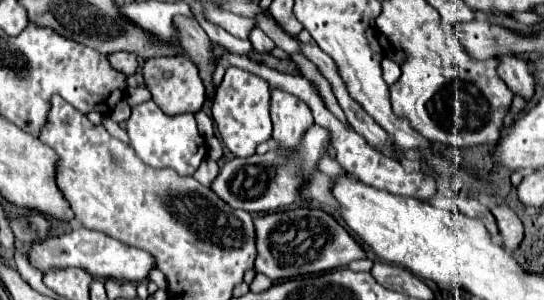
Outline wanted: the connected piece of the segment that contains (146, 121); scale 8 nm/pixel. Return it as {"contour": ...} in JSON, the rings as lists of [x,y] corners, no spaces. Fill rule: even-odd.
{"contour":[[[153,100],[131,108],[131,118],[127,120],[127,134],[131,138],[129,144],[143,162],[155,168],[169,166],[183,176],[193,176],[201,160],[207,156],[207,144],[197,130],[195,116],[191,112],[169,116]]]}

